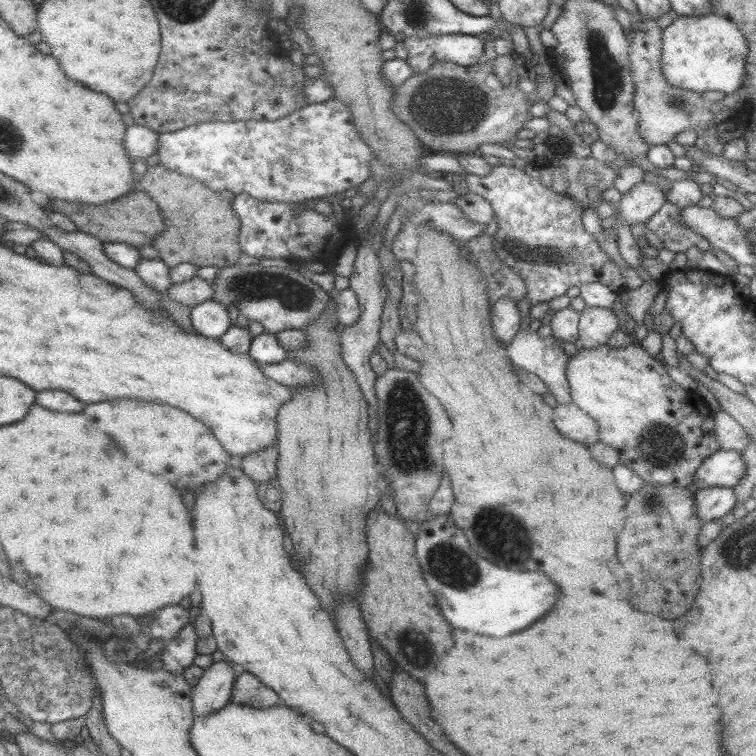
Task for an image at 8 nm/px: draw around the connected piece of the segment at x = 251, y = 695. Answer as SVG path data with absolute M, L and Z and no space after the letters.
M247 671L236 675L231 689L231 701L255 708L269 708L281 704L271 688L267 688L267 685Z

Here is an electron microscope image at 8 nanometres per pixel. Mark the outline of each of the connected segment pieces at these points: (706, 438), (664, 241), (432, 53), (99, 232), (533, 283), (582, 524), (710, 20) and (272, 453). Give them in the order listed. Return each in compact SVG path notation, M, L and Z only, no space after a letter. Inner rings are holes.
M628 344L621 348L611 348L610 346L601 345L595 348L582 348L576 350L575 354L570 356L566 362L566 379L569 384L570 397L572 403L580 408L587 416L596 422L598 441L607 444L617 451L618 464L622 464L632 470L639 478L647 484L675 484L677 486L687 486L690 484L693 473L697 467L715 451L719 450L719 443L715 440L714 430L715 423L713 420L713 411L705 405L698 395L689 390L683 390L666 371L667 365L659 358L649 355L641 346Z
M665 200L661 208L645 222L645 228L656 234L663 248L671 252L685 253L690 246L696 246L701 251L710 251L708 240L701 238L680 222L679 211L679 207Z
M445 34L429 38L405 38L401 45L407 51L405 63L412 74L422 73L435 62L449 62L461 67L478 64L482 60L484 42L477 36Z
M141 188L133 189L115 200L98 205L74 203L57 198L48 199L47 204L48 210L64 214L79 231L90 234L103 243L124 242L138 248L143 244L151 244L165 228L155 202Z
M499 165L493 166L485 176L462 175L468 192L479 194L489 202L492 218L497 222L497 230L492 235L492 249L495 256L502 260L525 285L525 297L531 307L538 302L548 302L565 295L571 286L581 286L597 281L609 287L611 292L620 292L624 287L623 276L619 268L601 249L595 237L585 231L581 225L583 210L580 210L568 196L556 195L539 182L517 168Z
M425 222L418 225L418 235L420 236L419 244L416 246L413 258L407 260L415 267L415 273L412 276L412 286L415 289L415 314L416 321L414 328L416 333L423 339L429 348L428 356L420 358L418 374L420 383L429 391L445 408L449 420L451 420L451 428L453 428L453 436L451 440L443 442L443 464L445 464L445 472L449 476L450 485L453 494L453 505L451 506L449 516L453 520L453 524L463 532L470 548L473 549L477 556L487 558L489 562L493 562L495 566L501 568L509 568L509 570L529 570L529 572L543 572L549 576L549 580L559 586L559 592L563 592L565 588L575 586L573 590L565 590L569 594L573 592L607 592L609 584L615 584L617 590L621 590L621 598L627 598L629 594L630 577L625 574L626 570L621 568L621 564L615 558L615 538L619 534L619 530L623 528L626 522L626 498L615 486L614 476L607 466L597 463L594 457L590 455L588 447L577 443L574 440L563 438L551 422L551 406L547 405L541 399L541 395L531 392L525 388L518 378L512 373L512 362L507 358L507 346L498 342L496 336L492 334L490 327L490 309L489 294L486 292L486 282L480 274L480 270L471 264L466 256L460 254L460 246L458 242L453 242L452 238L442 236L438 232L434 232L434 228L428 226ZM515 492L543 492L543 494L529 494L529 496L519 496Z
M712 13L702 16L677 16L661 32L661 60L659 69L667 84L675 89L683 89L701 95L707 91L719 91L725 95L737 91L744 78L745 58L747 56L747 44L743 34L737 26L727 20L726 17L713 15Z
M276 445L264 446L252 453L243 455L240 469L256 483L267 482L278 477L276 474L277 458Z

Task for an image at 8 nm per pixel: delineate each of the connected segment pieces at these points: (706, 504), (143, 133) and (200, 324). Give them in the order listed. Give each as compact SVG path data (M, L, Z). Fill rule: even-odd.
M732 487L696 489L694 493L695 515L701 524L721 519L735 507Z
M133 124L125 129L123 146L131 161L146 159L155 155L159 148L158 133L145 126Z
M207 300L190 307L192 328L207 338L219 338L231 325L227 308Z

